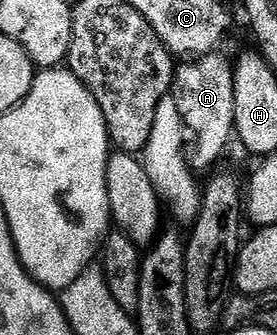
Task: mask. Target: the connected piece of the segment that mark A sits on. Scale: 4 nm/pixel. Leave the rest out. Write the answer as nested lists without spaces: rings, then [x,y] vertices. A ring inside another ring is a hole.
[[[212,52],[195,60],[192,66],[180,65],[175,72],[173,97],[177,104],[179,118],[188,131],[195,133],[195,155],[189,162],[196,171],[210,171],[215,161],[223,154],[223,149],[233,142],[235,134],[235,75],[232,63],[218,58]]]

